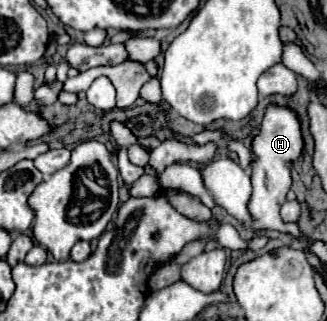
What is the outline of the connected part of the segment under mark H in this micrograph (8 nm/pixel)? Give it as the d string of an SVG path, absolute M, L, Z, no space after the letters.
M268 104L258 134L252 136L252 164L250 164L250 178L252 178L252 198L248 210L252 214L252 228L256 230L270 230L290 234L294 238L302 238L302 230L298 224L284 224L280 218L280 206L286 202L286 194L292 186L292 166L296 160L302 158L304 152L304 138L300 128L300 118L294 108Z

